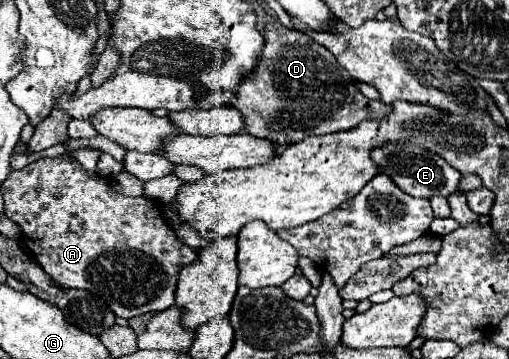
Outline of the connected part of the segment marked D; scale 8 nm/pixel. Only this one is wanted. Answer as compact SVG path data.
M278 20L264 26L264 48L260 50L256 64L258 66L248 72L246 78L236 86L234 98L230 102L230 106L240 110L244 118L244 132L254 138L264 138L278 146L294 144L306 136L350 130L366 118L384 118L390 112L390 106L386 106L384 102L368 100L358 90L356 80L338 64L338 60L324 46L320 46L314 38L296 28L286 28Z

